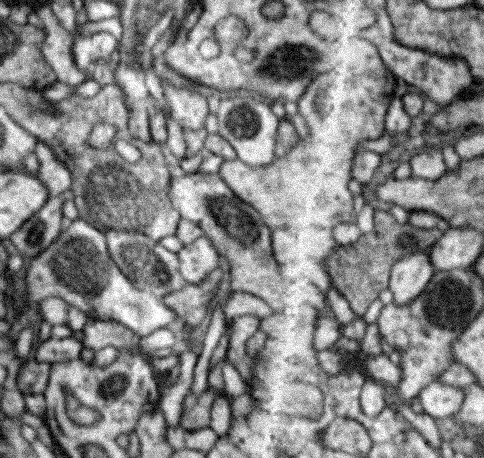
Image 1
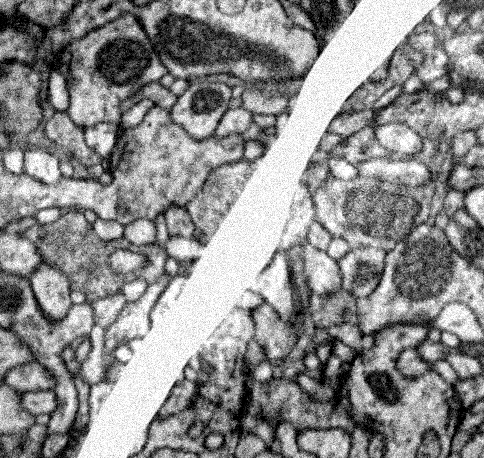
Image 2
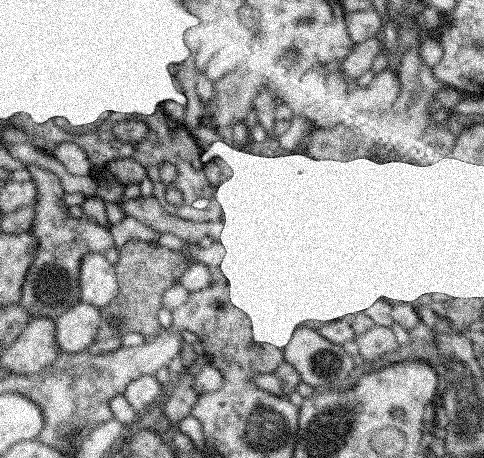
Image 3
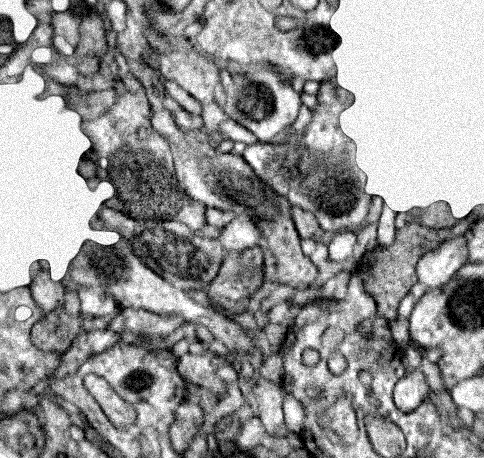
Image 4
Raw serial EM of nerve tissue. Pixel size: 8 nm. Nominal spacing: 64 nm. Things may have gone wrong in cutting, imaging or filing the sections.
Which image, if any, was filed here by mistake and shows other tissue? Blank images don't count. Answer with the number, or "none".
none

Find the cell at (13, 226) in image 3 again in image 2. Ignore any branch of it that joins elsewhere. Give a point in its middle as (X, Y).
(31, 377)

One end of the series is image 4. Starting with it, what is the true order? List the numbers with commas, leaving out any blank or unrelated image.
4, 1, 3, 2

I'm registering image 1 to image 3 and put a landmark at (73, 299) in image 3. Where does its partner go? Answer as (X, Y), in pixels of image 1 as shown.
(439, 282)

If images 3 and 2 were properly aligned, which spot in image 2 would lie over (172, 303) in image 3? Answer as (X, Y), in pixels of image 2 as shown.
(105, 224)

